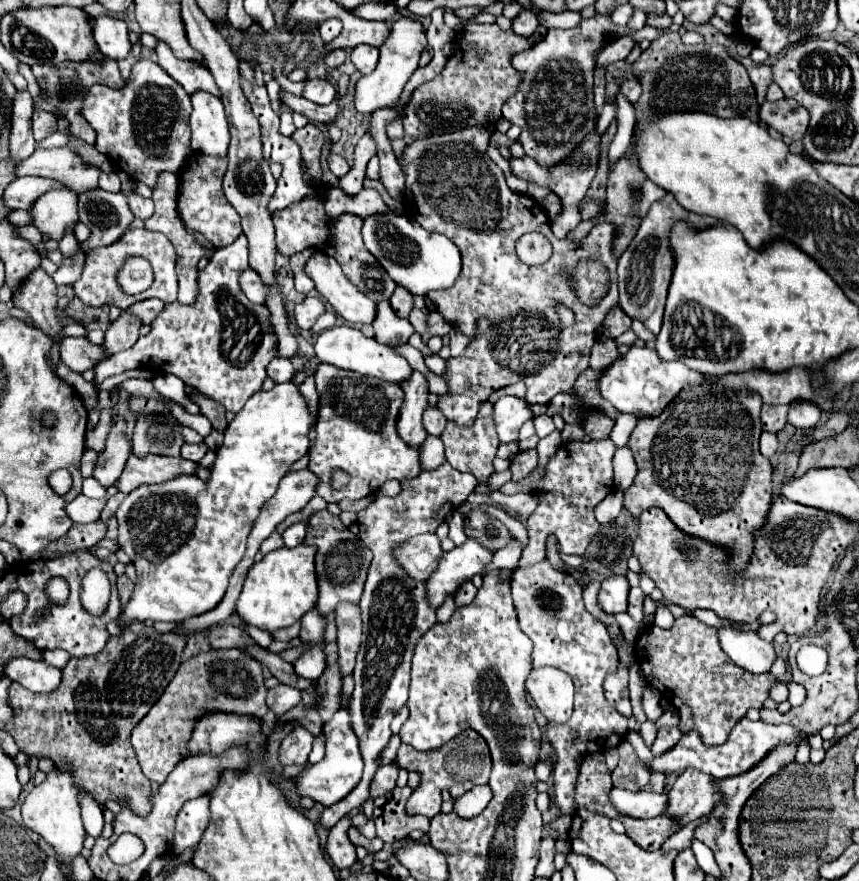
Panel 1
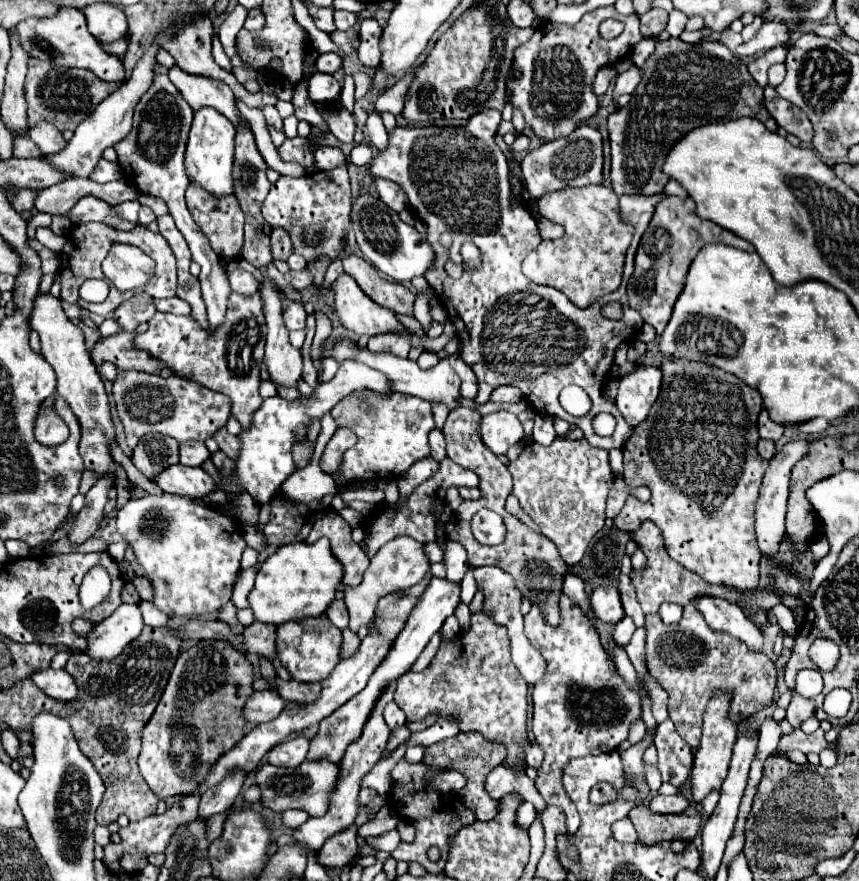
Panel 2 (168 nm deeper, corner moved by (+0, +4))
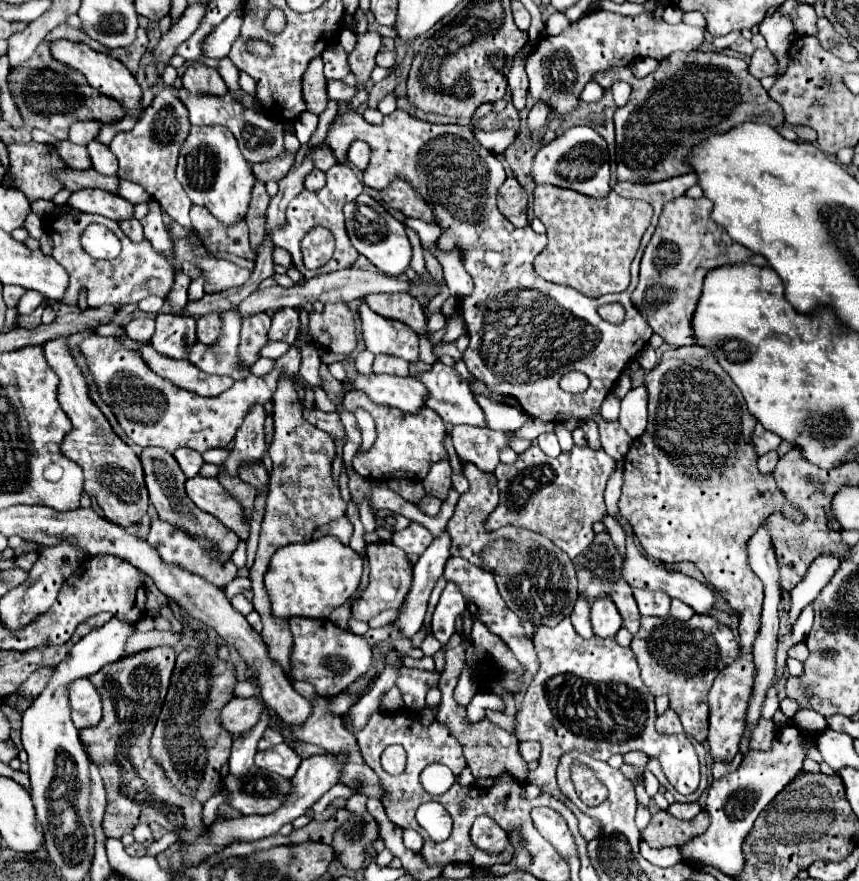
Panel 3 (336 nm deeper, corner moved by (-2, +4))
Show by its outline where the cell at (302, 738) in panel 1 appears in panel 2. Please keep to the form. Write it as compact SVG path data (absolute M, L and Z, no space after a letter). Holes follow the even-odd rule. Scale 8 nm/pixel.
M296 736L288 742L282 742L278 746L274 746L268 752L268 762L272 766L282 766L282 768L296 768L306 760L306 752L308 752L308 740L302 736Z

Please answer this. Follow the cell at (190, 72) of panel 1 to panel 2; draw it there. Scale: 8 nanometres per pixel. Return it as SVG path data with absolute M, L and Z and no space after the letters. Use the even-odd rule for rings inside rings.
M178 66L170 68L168 76L194 112L208 106L208 108L222 112L222 116L226 116L236 128L242 122L246 122L246 118L236 108L236 98L232 94L232 90L226 84L222 84L218 80L204 78L204 76L200 76L200 78L190 76L190 74L182 72Z

